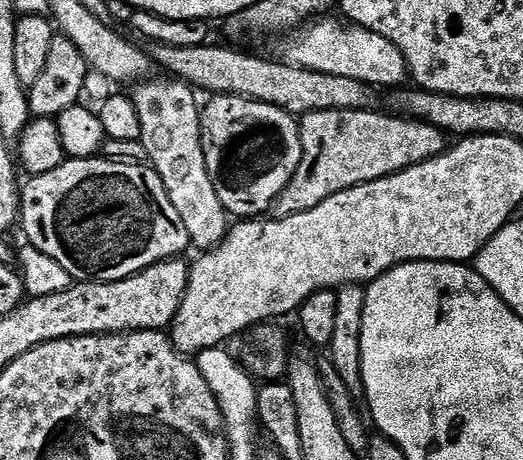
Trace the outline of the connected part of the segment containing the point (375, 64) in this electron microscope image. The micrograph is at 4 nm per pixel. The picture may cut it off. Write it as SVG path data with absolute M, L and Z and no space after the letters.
M317 18L289 34L280 47L279 58L291 67L305 67L334 77L350 77L350 81L362 81L373 89L396 89L405 82L403 79L409 78L410 72L402 49L398 49L394 41L386 41L382 33L358 27L343 18L332 18Z

